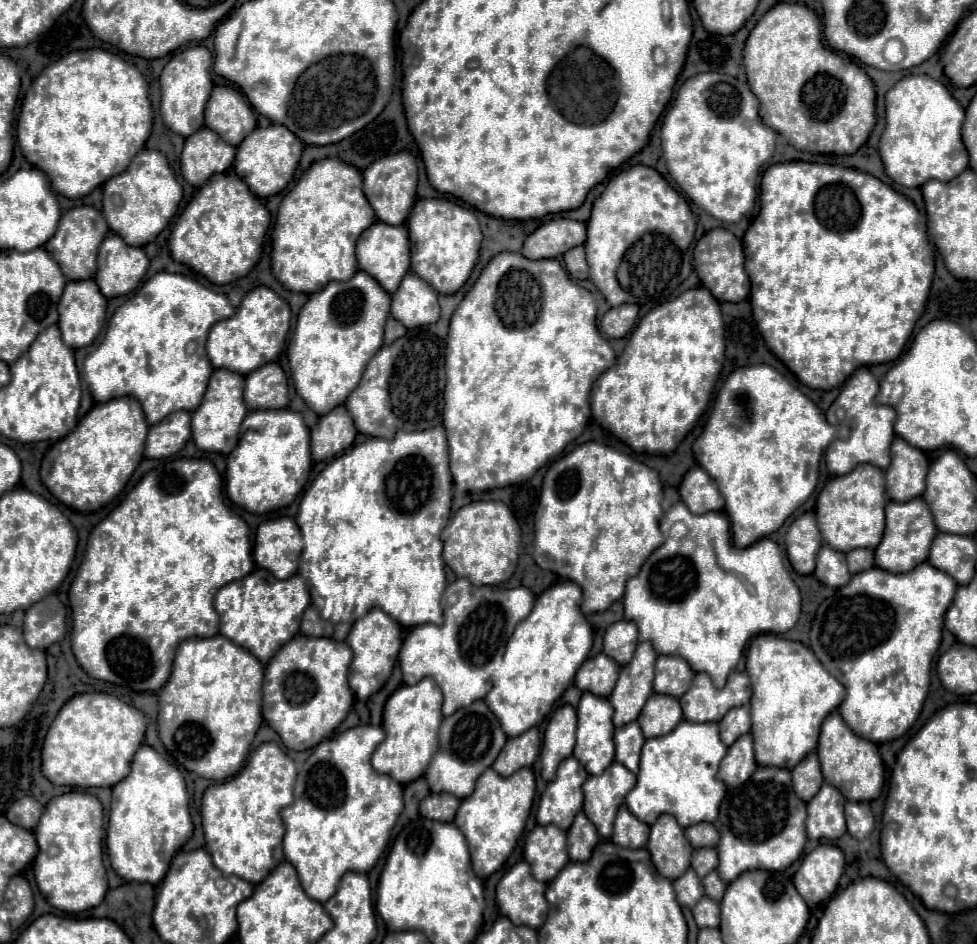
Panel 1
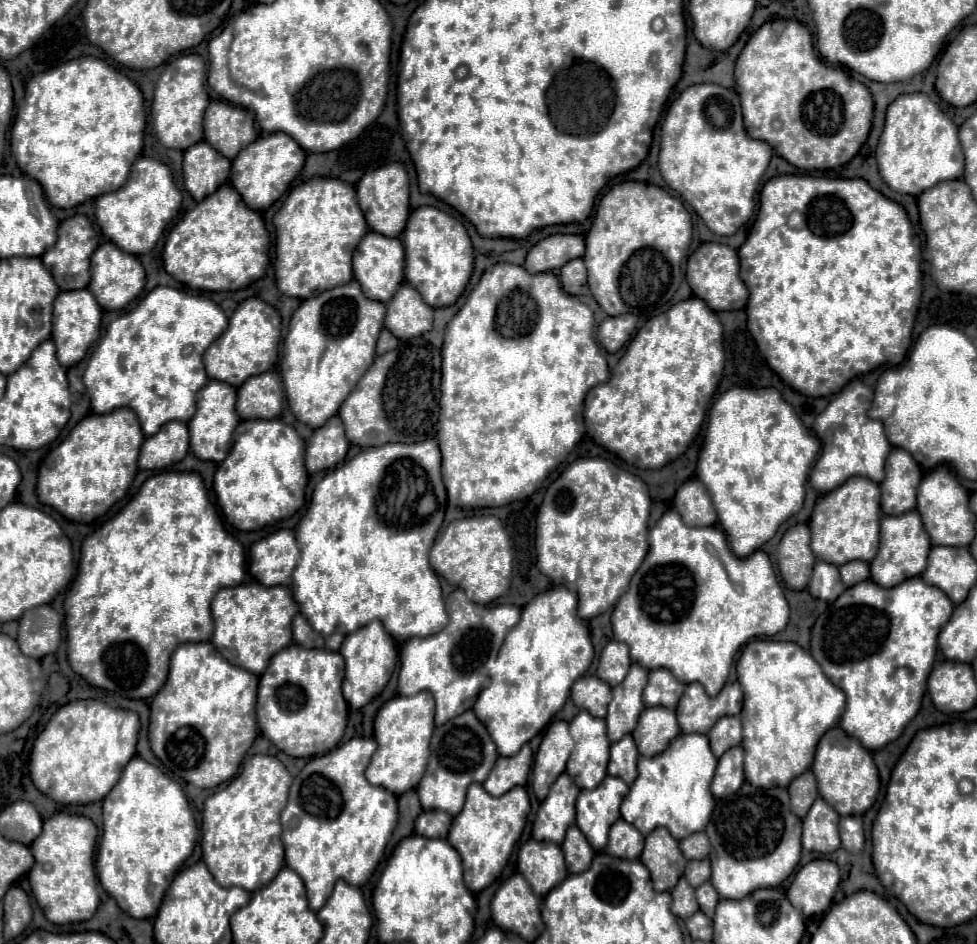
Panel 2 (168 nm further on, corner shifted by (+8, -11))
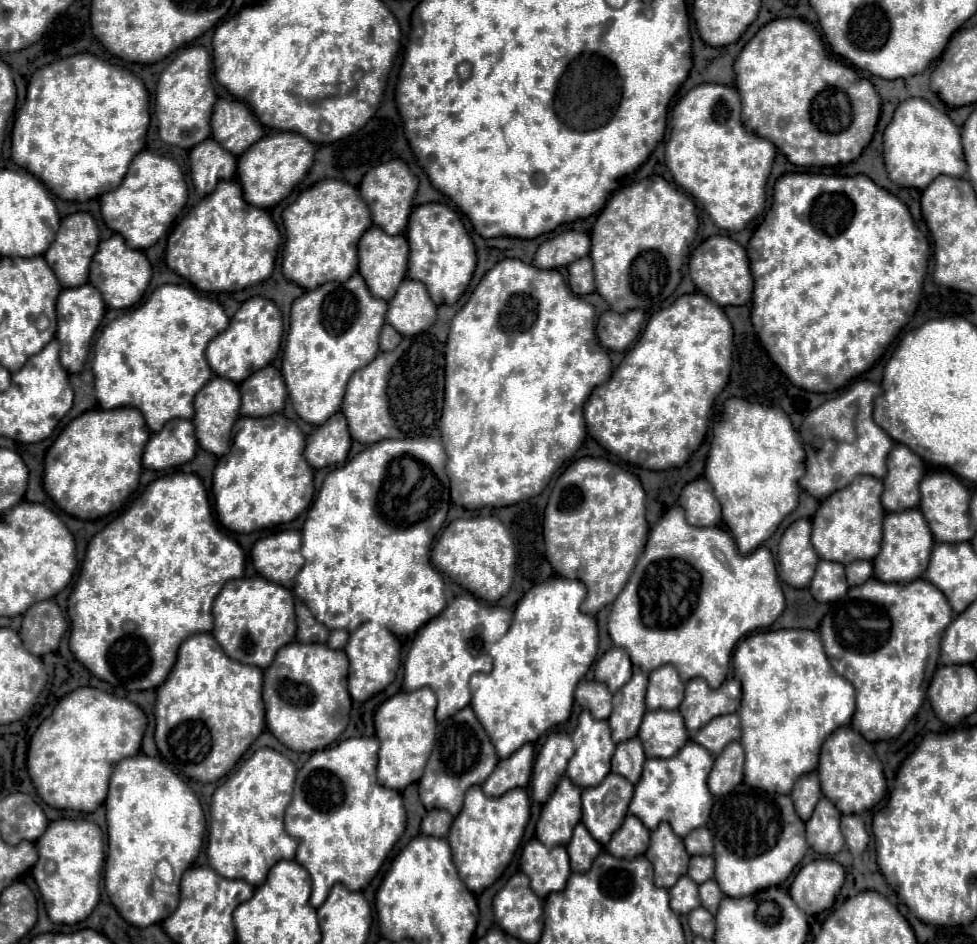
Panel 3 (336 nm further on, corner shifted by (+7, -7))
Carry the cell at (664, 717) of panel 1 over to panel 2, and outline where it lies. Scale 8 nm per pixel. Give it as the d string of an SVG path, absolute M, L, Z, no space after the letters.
M646 707L632 731L640 755L652 757L662 753L668 743L680 733L676 713L666 707Z

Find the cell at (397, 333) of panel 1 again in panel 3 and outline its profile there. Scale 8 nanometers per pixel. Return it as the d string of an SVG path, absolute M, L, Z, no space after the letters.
M389 323L383 325L383 331L381 331L381 351L393 351L399 343L401 343L403 335L399 335Z

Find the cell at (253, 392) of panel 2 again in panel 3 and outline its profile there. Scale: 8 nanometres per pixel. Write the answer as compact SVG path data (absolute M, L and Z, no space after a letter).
M273 365L263 367L263 371L257 371L249 379L245 379L239 387L241 387L241 415L269 417L269 415L275 415L275 413L283 411L287 389L283 387L283 377L279 375L279 371Z

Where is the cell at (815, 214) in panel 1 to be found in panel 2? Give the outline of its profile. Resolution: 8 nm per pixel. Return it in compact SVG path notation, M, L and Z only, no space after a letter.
M778 175L778 177L772 177L770 181L764 183L762 191L760 191L760 209L758 209L758 215L756 215L756 221L748 233L748 239L744 241L744 245L738 249L738 257L740 257L740 279L746 283L748 291L750 291L750 297L748 297L748 305L746 305L746 313L748 313L748 331L750 335L754 337L760 353L764 355L766 363L770 365L770 369L774 369L780 379L790 385L792 389L796 389L798 393L802 395L808 395L808 397L830 397L834 393L838 393L850 379L858 377L858 375L864 375L864 373L870 373L874 371L876 367L882 367L882 365L898 365L904 357L906 357L906 351L912 343L910 335L912 335L912 327L914 327L914 321L916 321L916 316L918 313L918 308L920 305L920 297L922 295L922 271L920 269L922 263L922 253L920 248L919 239L915 236L917 228L910 222L906 211L902 205L898 205L896 201L884 197L882 193L874 191L864 179L826 179L826 177L808 177L808 175Z

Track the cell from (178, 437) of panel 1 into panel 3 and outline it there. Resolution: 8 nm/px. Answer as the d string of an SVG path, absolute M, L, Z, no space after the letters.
M171 419L159 433L153 433L145 453L143 467L161 471L189 463L195 457L197 439L193 423L187 419Z

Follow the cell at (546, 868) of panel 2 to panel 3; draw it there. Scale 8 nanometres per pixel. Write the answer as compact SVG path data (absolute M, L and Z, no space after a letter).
M531 839L521 853L521 871L531 881L531 891L545 899L551 891L561 891L571 875L565 847L547 847Z

